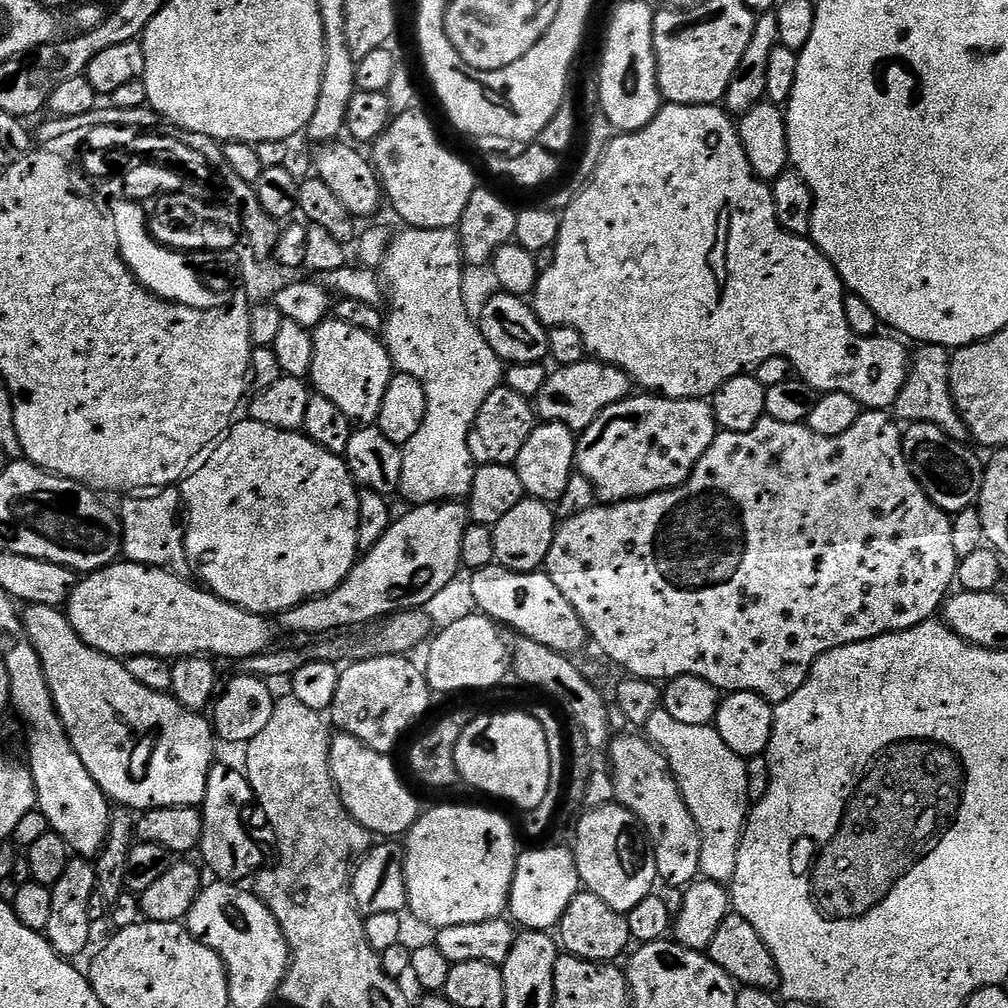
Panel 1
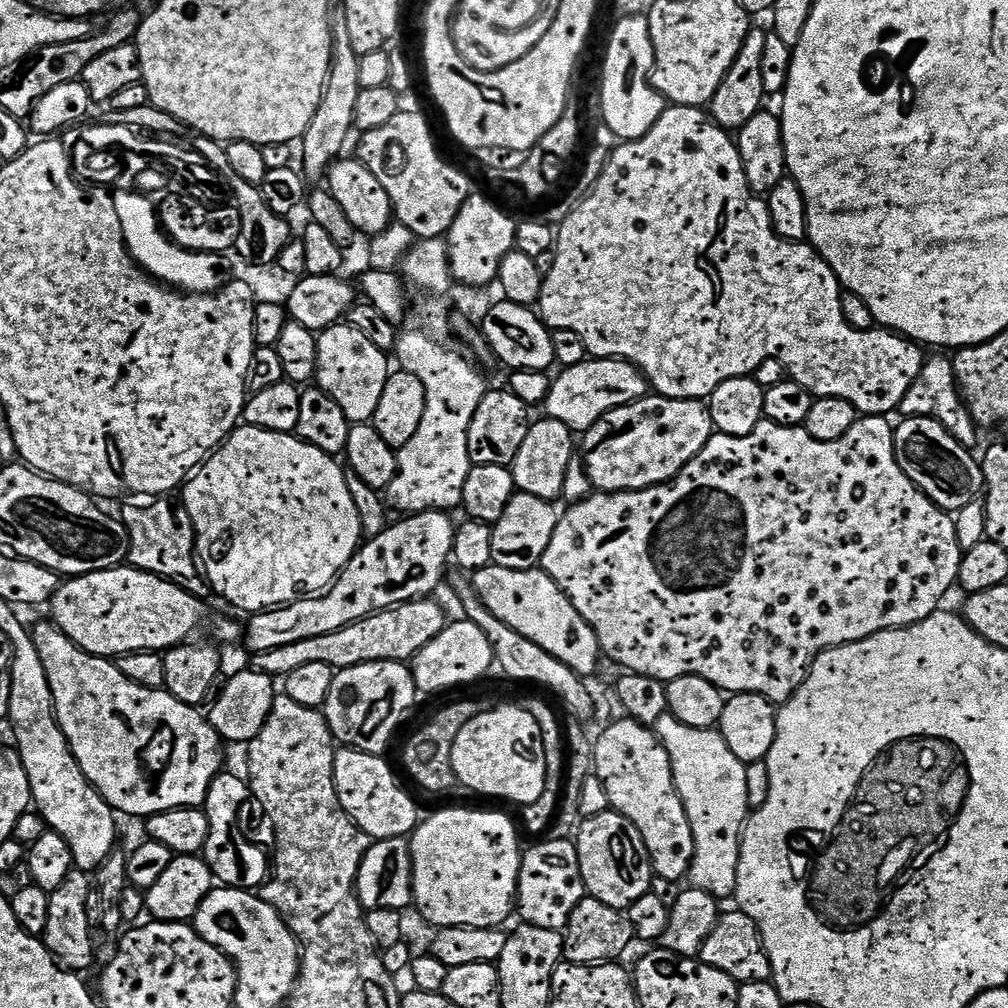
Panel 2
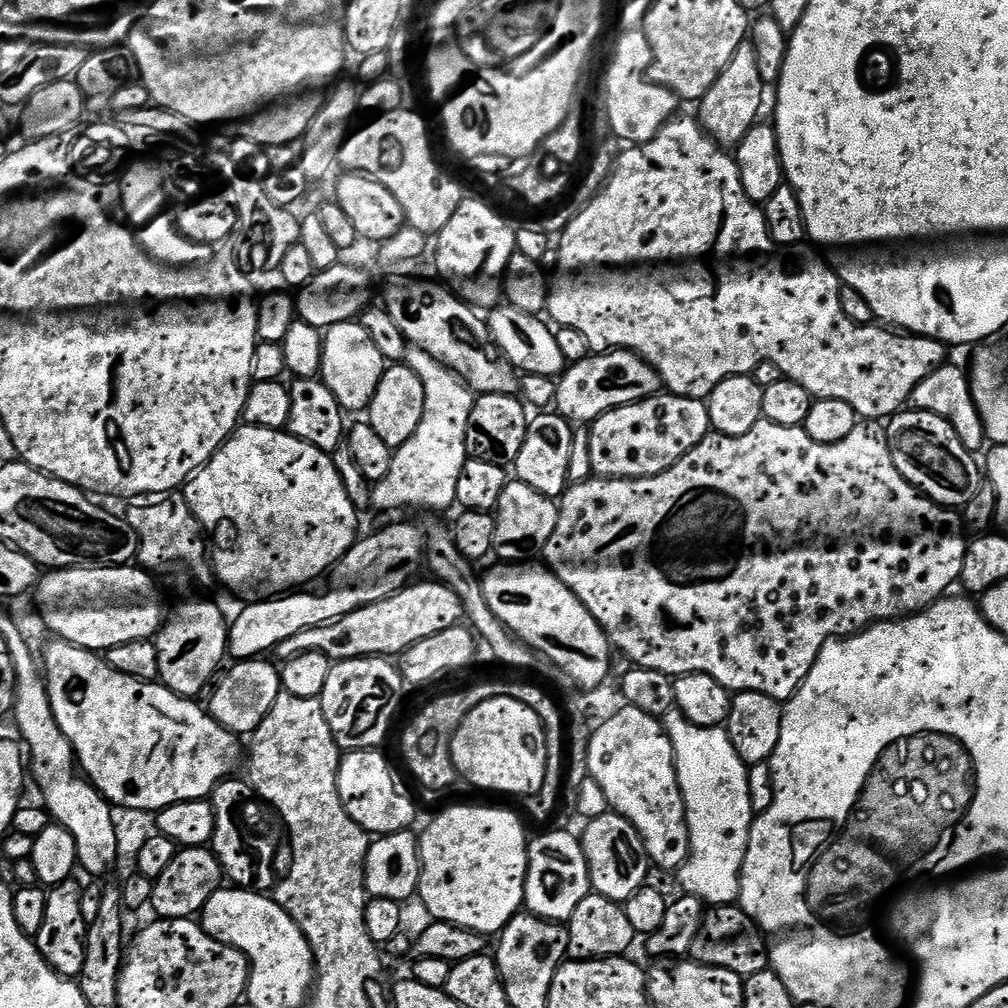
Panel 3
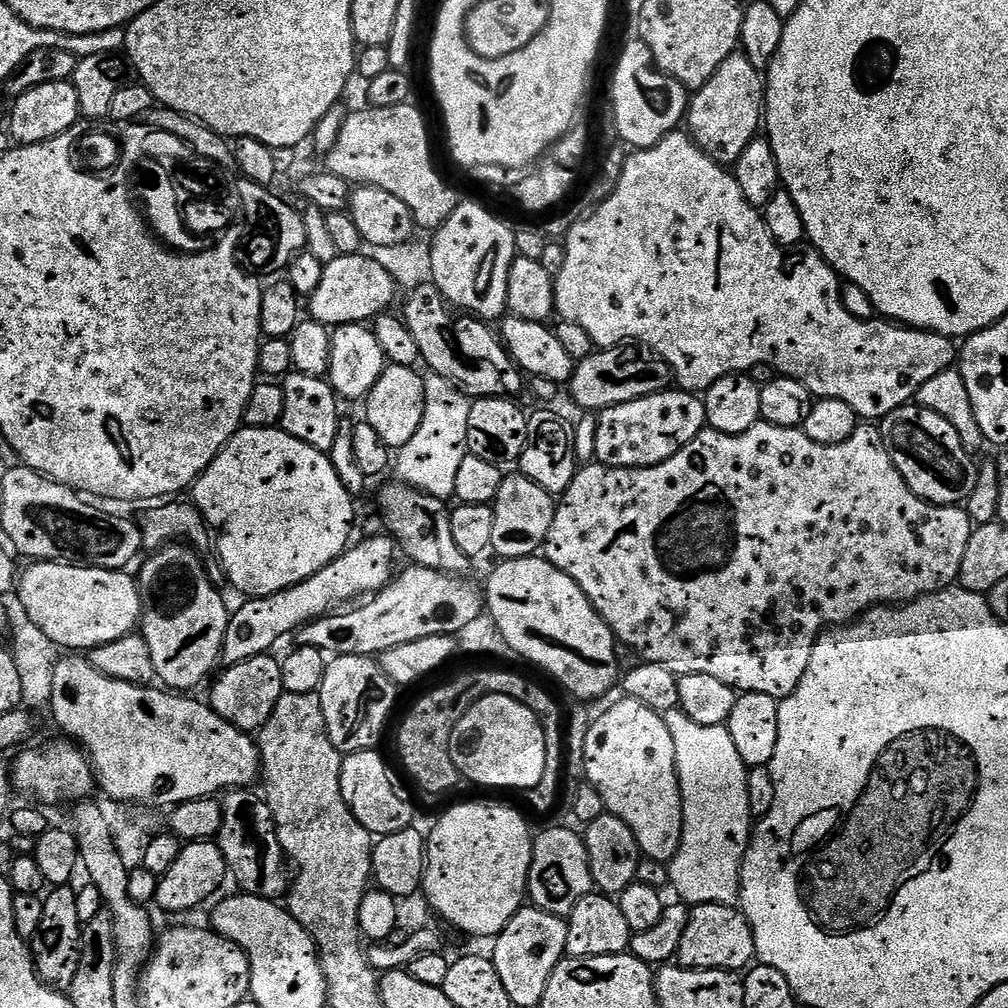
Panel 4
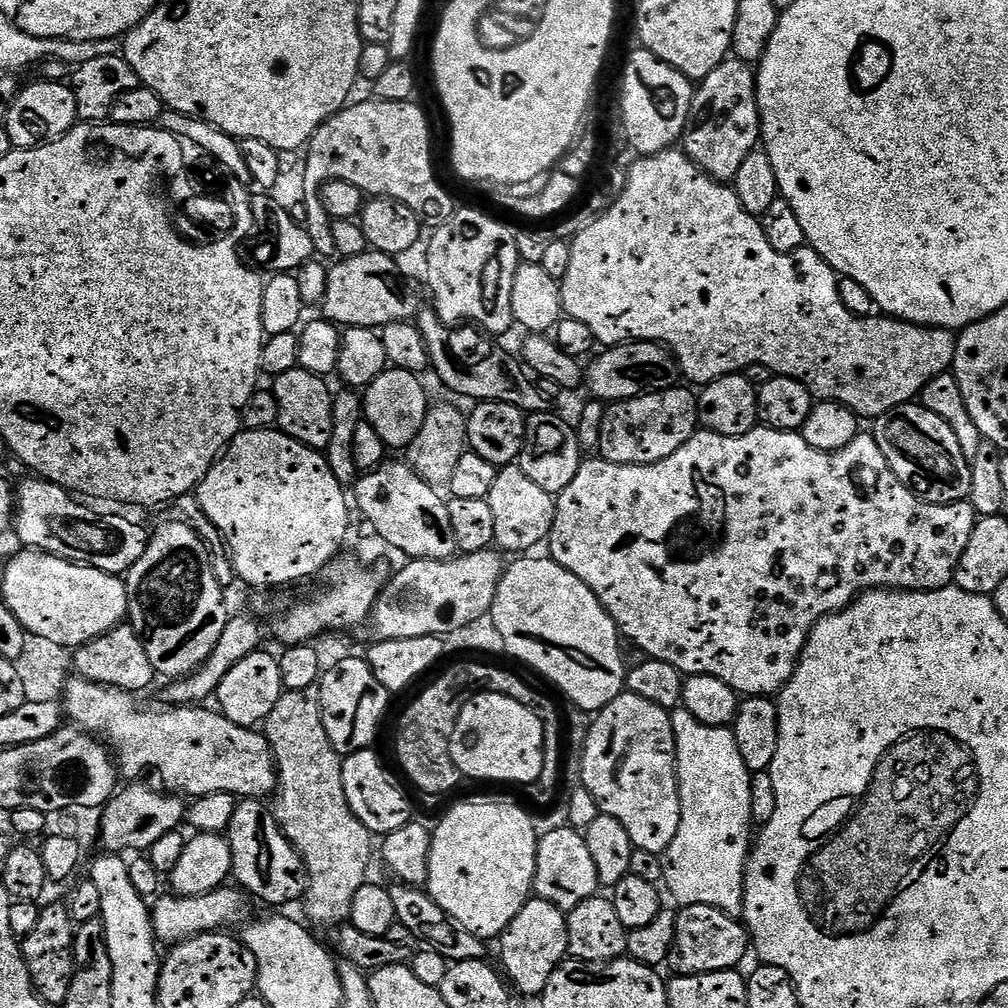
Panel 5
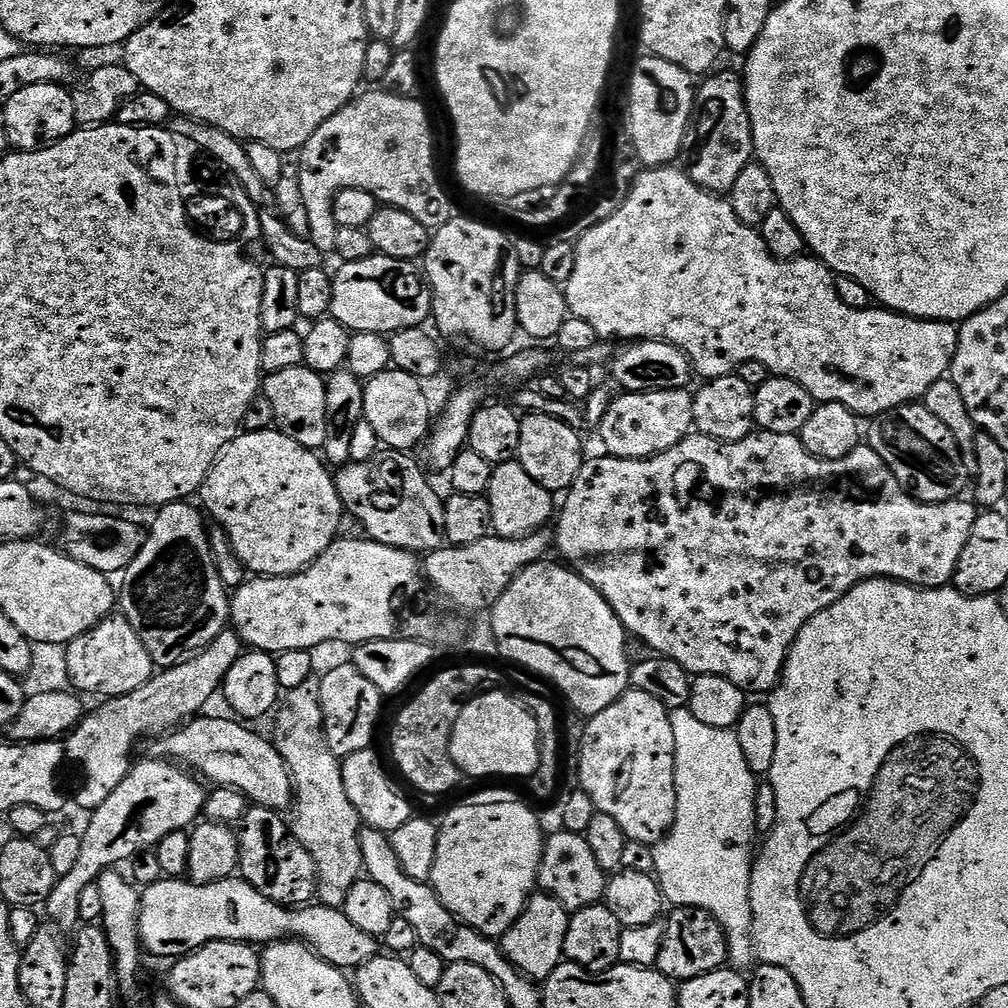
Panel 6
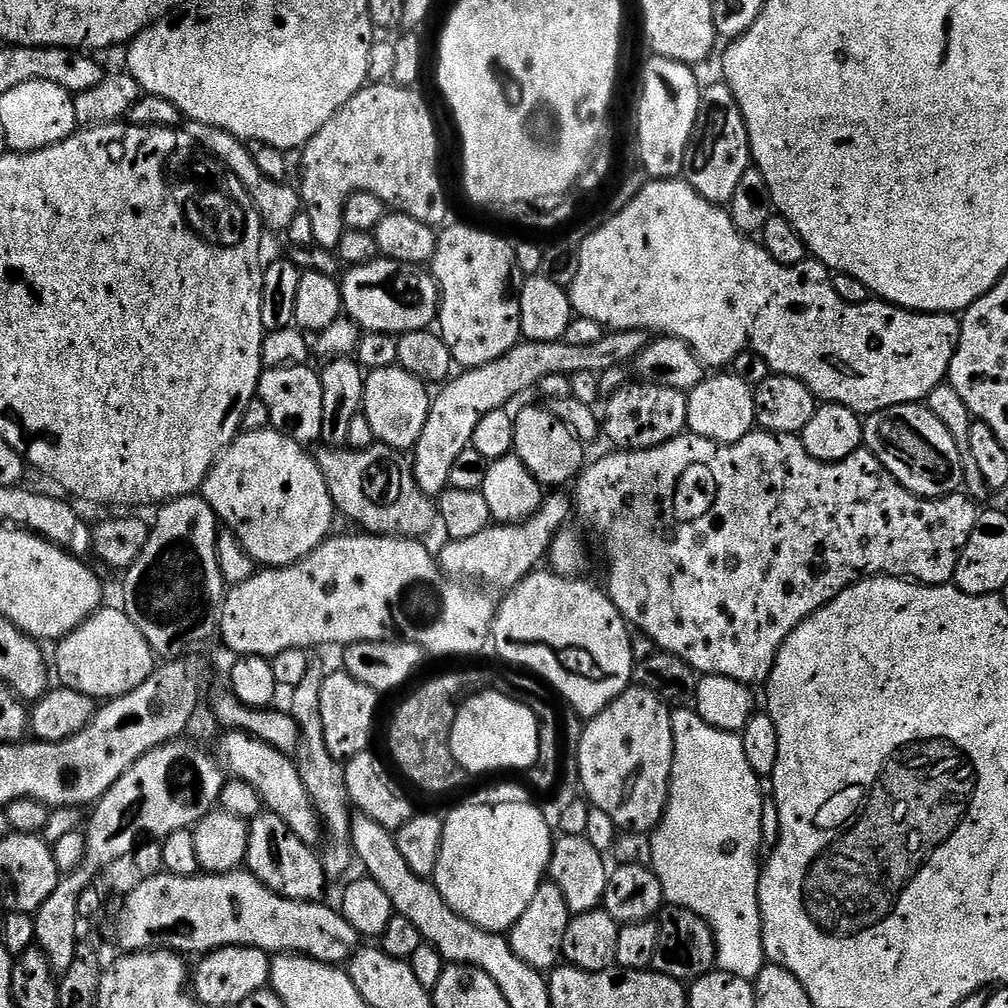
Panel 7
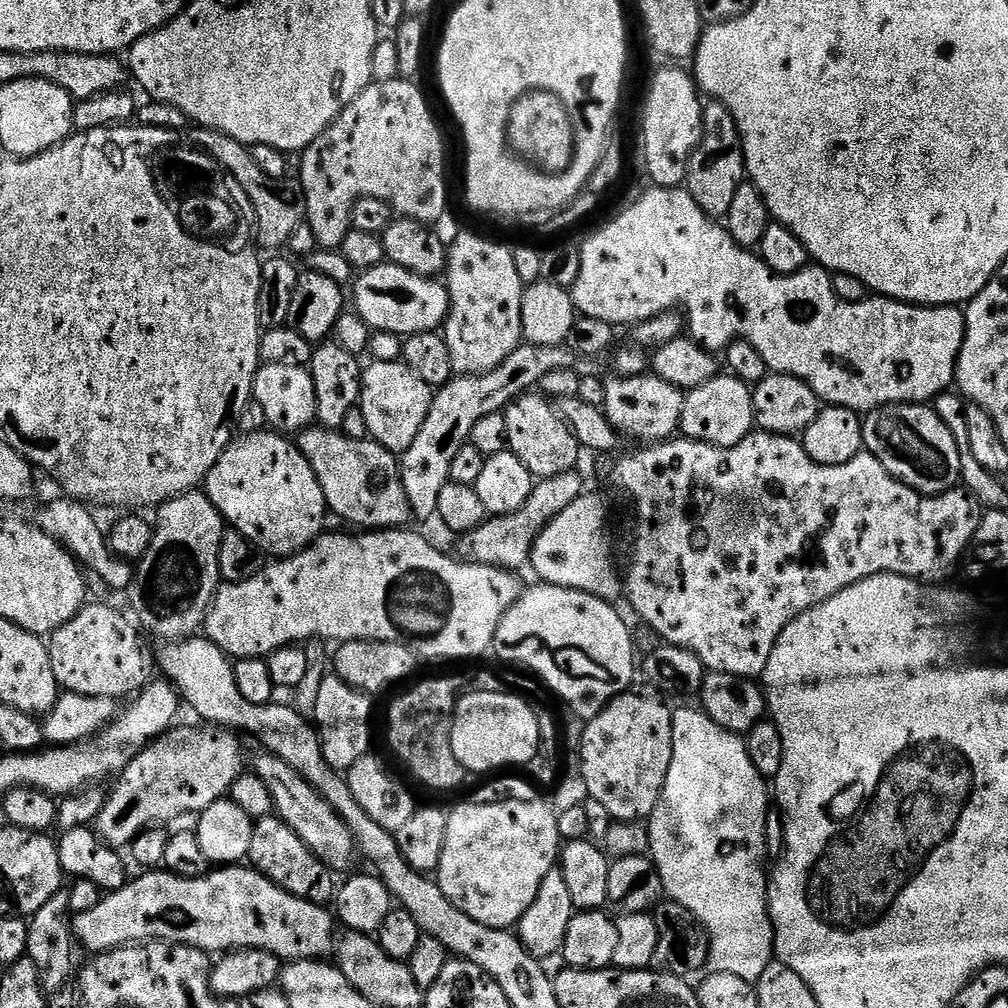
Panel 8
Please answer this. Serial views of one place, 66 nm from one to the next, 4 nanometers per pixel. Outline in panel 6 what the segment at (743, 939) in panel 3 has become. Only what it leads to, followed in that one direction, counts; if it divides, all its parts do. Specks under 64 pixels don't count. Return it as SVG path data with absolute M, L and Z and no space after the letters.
M673 907L667 913L664 925L666 938L662 938L662 950L658 950L655 969L669 980L683 982L690 978L698 978L729 963L728 935L724 933L724 927L706 910Z

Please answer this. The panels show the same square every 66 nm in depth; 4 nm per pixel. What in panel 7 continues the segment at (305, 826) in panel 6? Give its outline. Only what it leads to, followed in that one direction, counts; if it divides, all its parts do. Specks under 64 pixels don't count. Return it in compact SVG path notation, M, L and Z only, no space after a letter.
M316 662L309 663L306 678L302 678L302 682L298 682L298 686L291 689L292 705L290 705L290 711L300 727L302 741L298 749L300 777L314 802L316 812L320 816L323 835L325 837L332 836L332 853L326 856L326 868L329 873L335 874L335 872L346 871L351 864L354 864L354 853L350 843L352 812L346 790L344 764L333 758L330 750L326 750L326 742L322 734L320 703L322 702L322 682L325 675L326 668Z

